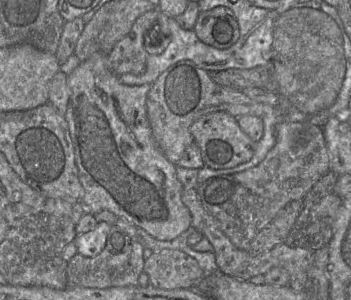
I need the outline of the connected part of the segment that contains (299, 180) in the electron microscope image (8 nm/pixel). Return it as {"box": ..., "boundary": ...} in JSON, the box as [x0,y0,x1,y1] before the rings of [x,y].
{"box":[197,121,329,250],"boundary":[[[280,121],[276,143],[257,166],[232,175],[221,175],[197,184],[198,197],[205,209],[219,222],[223,233],[234,246],[248,250],[255,236],[291,201],[302,200],[314,184],[329,172],[329,154],[323,127],[309,121]]]}

